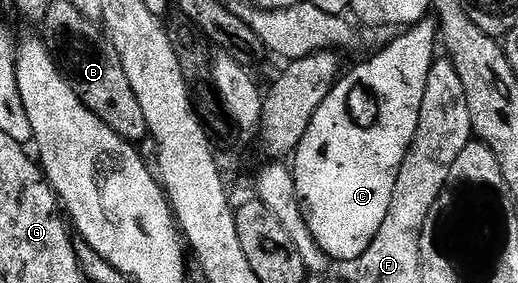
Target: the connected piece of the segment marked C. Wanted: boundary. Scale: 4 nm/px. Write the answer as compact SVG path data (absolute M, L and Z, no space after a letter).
M425 19L416 22L407 31L401 33L404 34L394 38L381 53L376 53L369 61L354 66L349 73L347 70L337 80L330 95L326 95L322 107L318 107L318 111L314 111L314 119L310 119L310 127L306 127L306 135L302 135L302 143L296 148L294 154L296 165L291 166L292 178L296 184L296 194L300 200L302 215L306 219L306 227L310 227L318 247L322 247L322 251L326 251L326 255L336 263L340 263L340 261L354 263L364 254L366 247L370 247L370 243L374 243L374 235L378 235L378 227L382 227L382 219L386 219L386 211L390 211L390 199L394 199L394 183L398 183L398 171L402 167L402 159L406 159L406 151L414 139L414 131L418 131L418 111L422 111L422 95L426 91L426 79L430 75L433 61L438 57L438 26L435 20Z

